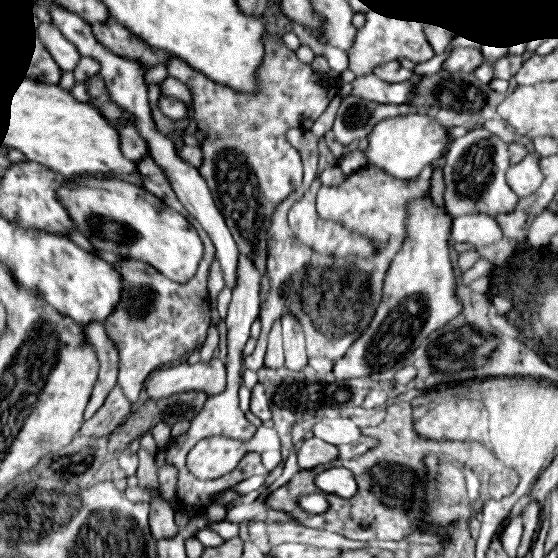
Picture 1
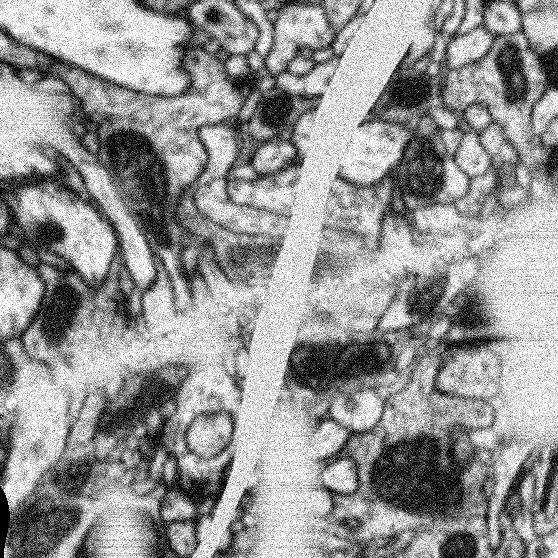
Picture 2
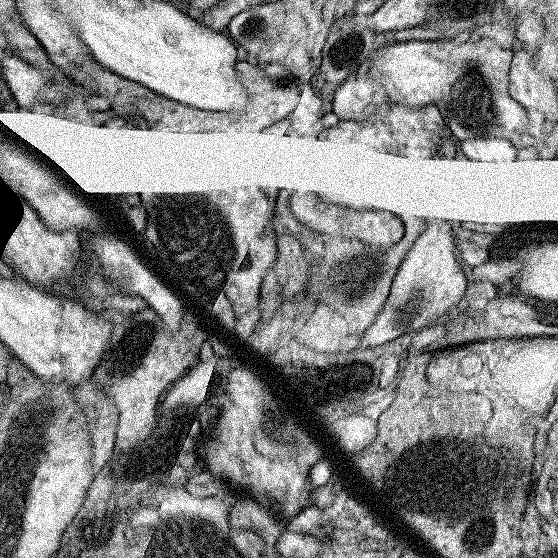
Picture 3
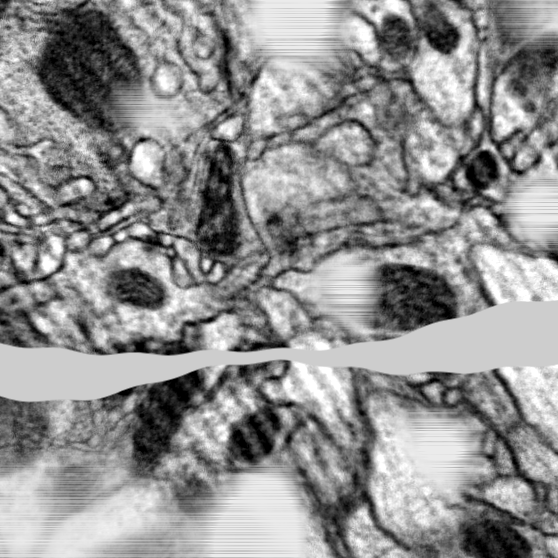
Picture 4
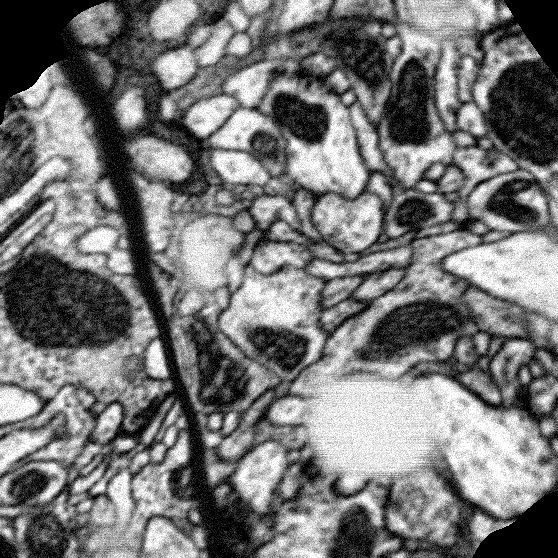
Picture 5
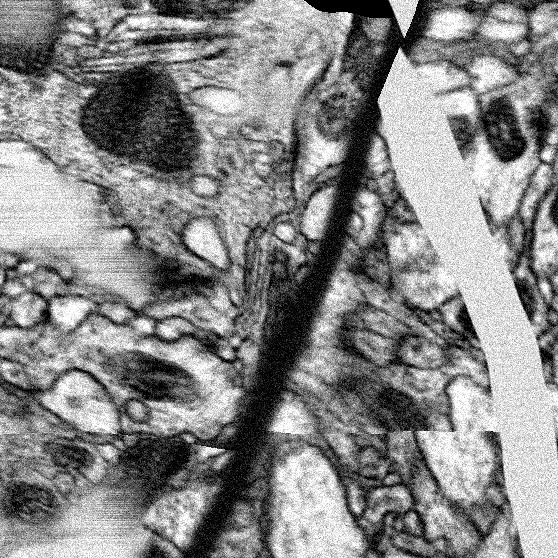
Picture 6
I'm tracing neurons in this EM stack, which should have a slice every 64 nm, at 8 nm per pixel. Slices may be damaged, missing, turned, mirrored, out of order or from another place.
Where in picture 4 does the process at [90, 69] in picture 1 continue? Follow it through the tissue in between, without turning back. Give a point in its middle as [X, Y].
[503, 459]

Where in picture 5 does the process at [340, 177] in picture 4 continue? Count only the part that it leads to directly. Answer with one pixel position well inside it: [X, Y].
[275, 317]

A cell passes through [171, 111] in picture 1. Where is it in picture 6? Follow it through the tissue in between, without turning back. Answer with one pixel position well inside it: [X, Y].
[398, 498]

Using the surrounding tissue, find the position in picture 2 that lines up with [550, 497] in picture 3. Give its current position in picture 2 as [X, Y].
[531, 520]

